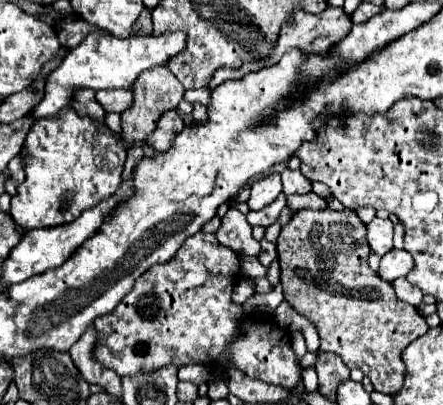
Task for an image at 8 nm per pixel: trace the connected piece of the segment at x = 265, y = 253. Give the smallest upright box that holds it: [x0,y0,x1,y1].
[258,237,277,268]

